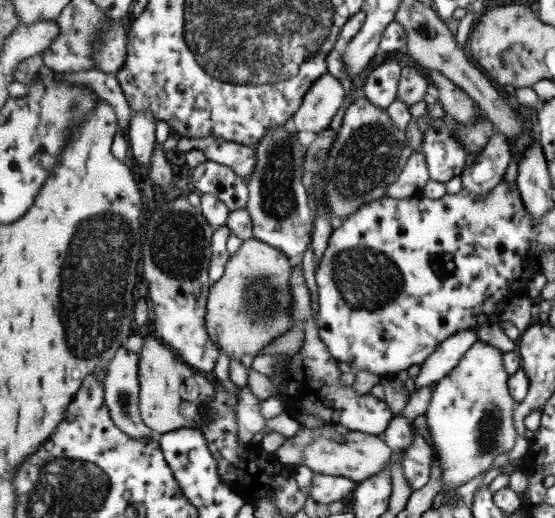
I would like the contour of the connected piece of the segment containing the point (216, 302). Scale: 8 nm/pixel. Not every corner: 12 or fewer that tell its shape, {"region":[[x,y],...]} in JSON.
{"region":[[256,238],[209,292],[206,330],[229,358],[293,326],[292,264]]}

